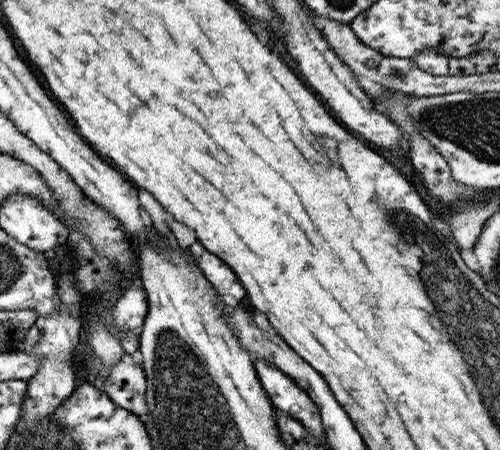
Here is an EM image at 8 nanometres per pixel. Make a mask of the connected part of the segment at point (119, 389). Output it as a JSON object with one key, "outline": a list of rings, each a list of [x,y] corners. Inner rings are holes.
{"outline":[[[124,352],[120,362],[108,369],[104,391],[116,405],[144,419],[147,413],[146,378],[138,355]]]}

